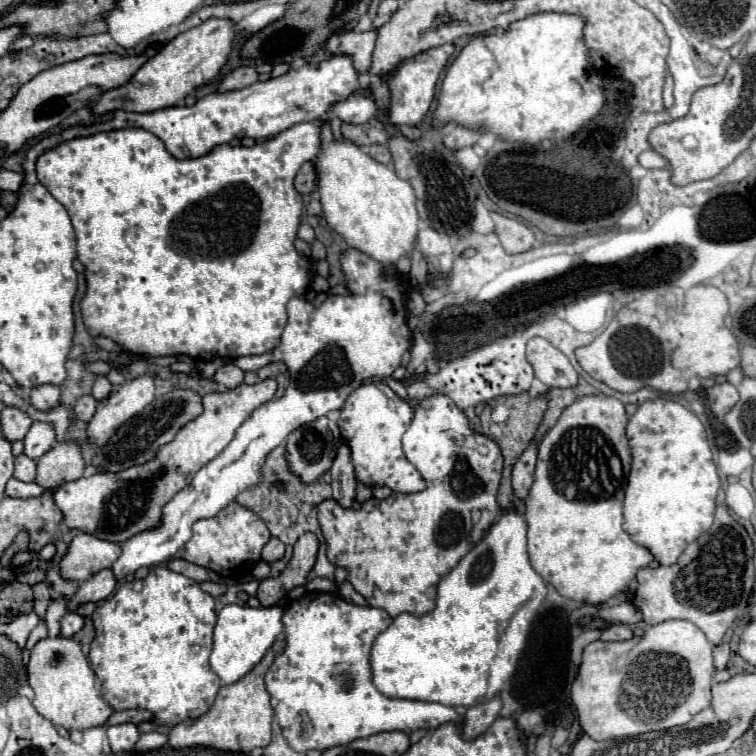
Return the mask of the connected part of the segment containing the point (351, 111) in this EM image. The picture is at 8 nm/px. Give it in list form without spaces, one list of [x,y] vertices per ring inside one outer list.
[[[364,92],[356,94],[356,96],[350,96],[344,102],[334,104],[332,110],[336,112],[336,116],[342,122],[350,122],[350,124],[362,124],[362,122],[368,122],[370,118],[378,116],[378,108],[376,108],[374,100],[366,98]]]

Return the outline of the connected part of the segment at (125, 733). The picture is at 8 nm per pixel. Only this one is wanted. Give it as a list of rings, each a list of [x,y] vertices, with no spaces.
[[[118,724],[118,726],[108,726],[106,734],[110,738],[112,752],[126,752],[134,748],[142,732],[136,724]]]

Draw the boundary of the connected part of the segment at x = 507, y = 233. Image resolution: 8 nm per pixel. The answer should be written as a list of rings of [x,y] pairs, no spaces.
[[[492,212],[492,220],[496,224],[496,234],[508,252],[524,252],[536,244],[532,228],[528,228],[524,222],[502,216],[498,212]]]

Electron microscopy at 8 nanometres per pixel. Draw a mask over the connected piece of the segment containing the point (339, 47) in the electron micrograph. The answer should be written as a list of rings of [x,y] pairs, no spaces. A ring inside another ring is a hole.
[[[370,28],[370,30],[364,30],[364,32],[338,30],[338,34],[334,34],[328,40],[328,52],[330,54],[352,54],[354,66],[360,72],[368,72],[376,38],[378,38],[376,28]]]

